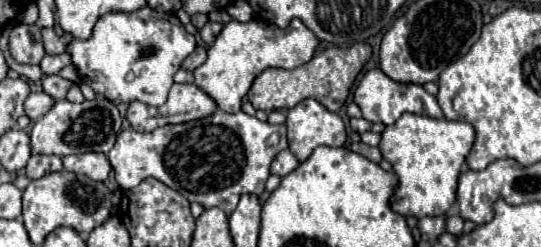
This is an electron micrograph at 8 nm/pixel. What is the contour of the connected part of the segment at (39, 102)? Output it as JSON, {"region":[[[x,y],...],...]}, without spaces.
{"region":[[[32,92],[24,102],[26,116],[30,116],[32,120],[38,120],[40,116],[44,116],[52,106],[54,106],[54,98],[48,96],[46,92]]]}

